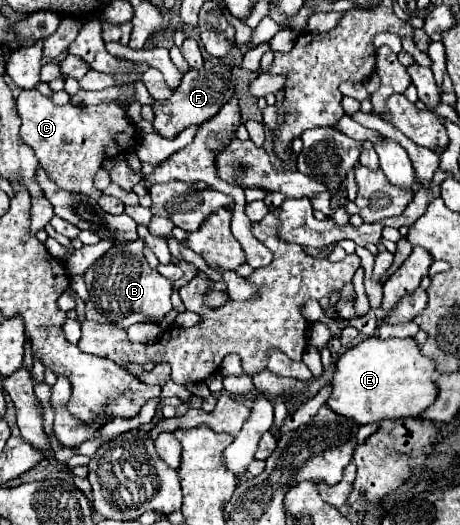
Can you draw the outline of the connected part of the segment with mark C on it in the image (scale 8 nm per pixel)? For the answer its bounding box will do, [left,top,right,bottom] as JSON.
[17,90,137,198]

